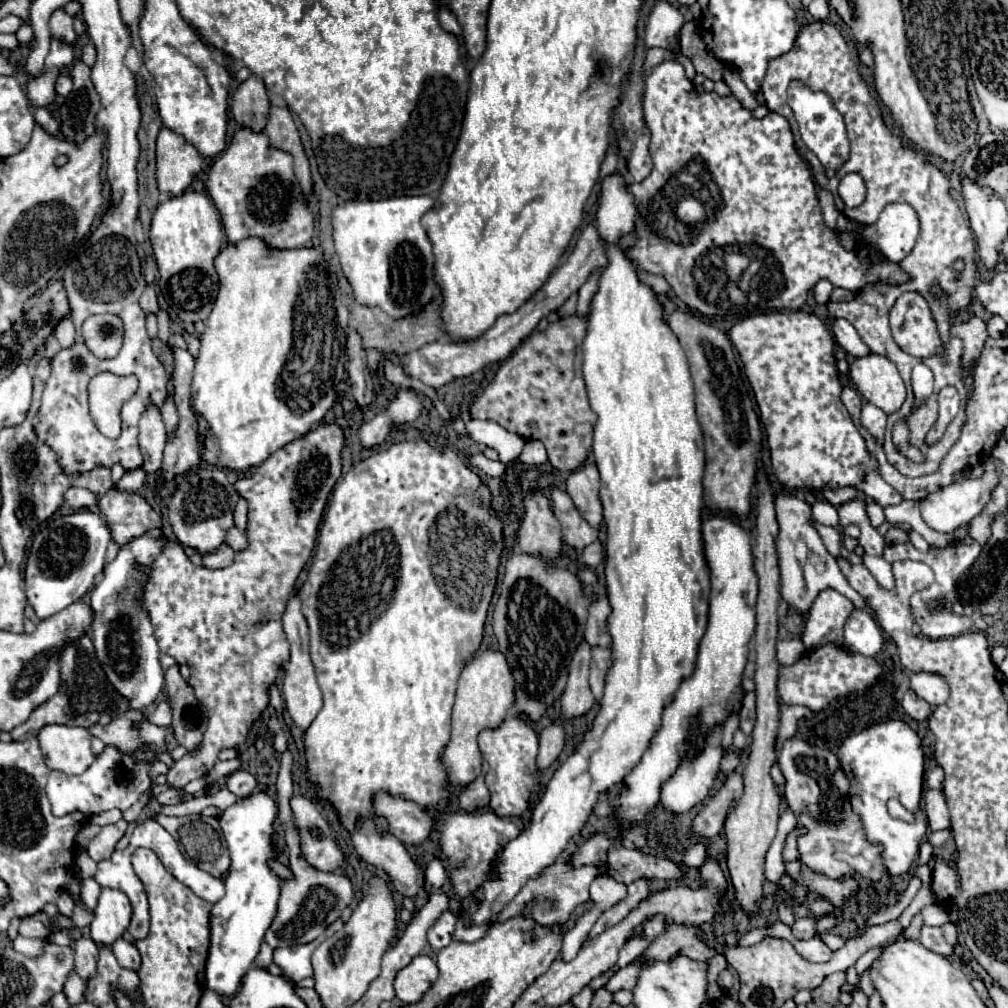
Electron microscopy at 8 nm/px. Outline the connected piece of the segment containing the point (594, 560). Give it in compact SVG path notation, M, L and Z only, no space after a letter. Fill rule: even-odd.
M596 539L592 545L588 545L586 549L584 549L584 553L582 553L582 557L580 557L580 563L584 563L586 567L598 567L600 565L600 561L604 559L604 547L602 547L602 543Z

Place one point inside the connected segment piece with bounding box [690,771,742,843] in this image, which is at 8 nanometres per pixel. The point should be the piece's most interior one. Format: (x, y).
(708, 823)

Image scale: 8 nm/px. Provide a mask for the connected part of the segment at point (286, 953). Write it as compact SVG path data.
M326 931L324 935L320 935L316 941L308 943L308 945L298 945L298 947L286 947L286 949L276 949L274 951L274 963L284 971L284 975L288 979L292 979L294 983L312 977L312 951L328 937L330 933Z

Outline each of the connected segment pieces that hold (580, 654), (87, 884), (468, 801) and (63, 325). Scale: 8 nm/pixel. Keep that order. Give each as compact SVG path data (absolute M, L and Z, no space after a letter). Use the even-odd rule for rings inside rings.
M584 641L574 653L574 659L570 663L570 677L564 695L560 699L562 705L560 717L564 721L586 715L594 705L594 695L588 685L588 663L590 663L590 647Z
M84 879L82 881L82 899L90 911L96 907L98 897L100 897L100 885L94 879Z
M484 763L482 769L484 769L484 773L474 783L470 783L458 797L458 803L460 803L462 811L468 811L468 813L480 811L480 809L488 807L488 803L490 803L490 793L488 793L488 787L484 783L484 775L486 775L488 765Z
M60 321L60 325L56 327L56 339L60 341L60 345L66 349L66 347L70 347L72 345L72 341L74 341L74 331L72 331L74 327L72 327L72 321Z

